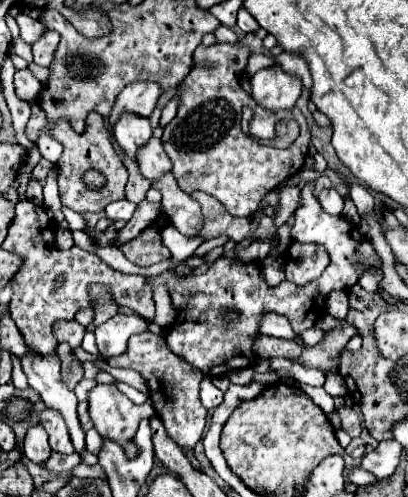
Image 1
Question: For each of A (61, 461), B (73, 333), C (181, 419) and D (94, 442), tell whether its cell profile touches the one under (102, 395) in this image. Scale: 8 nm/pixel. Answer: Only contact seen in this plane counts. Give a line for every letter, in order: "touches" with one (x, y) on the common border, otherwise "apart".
A: apart
B: apart
C: touches (153, 404)
D: touches (98, 432)

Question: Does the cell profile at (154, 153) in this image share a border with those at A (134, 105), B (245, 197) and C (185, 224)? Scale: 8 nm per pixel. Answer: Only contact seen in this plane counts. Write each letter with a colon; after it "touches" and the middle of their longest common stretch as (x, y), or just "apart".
A: apart
B: touches (167, 154)
C: touches (162, 176)

